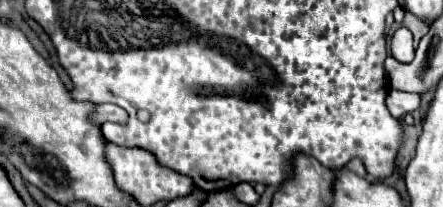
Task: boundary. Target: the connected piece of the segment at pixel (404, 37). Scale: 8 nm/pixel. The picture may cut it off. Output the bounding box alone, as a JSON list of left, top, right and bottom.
[391,26,415,64]

